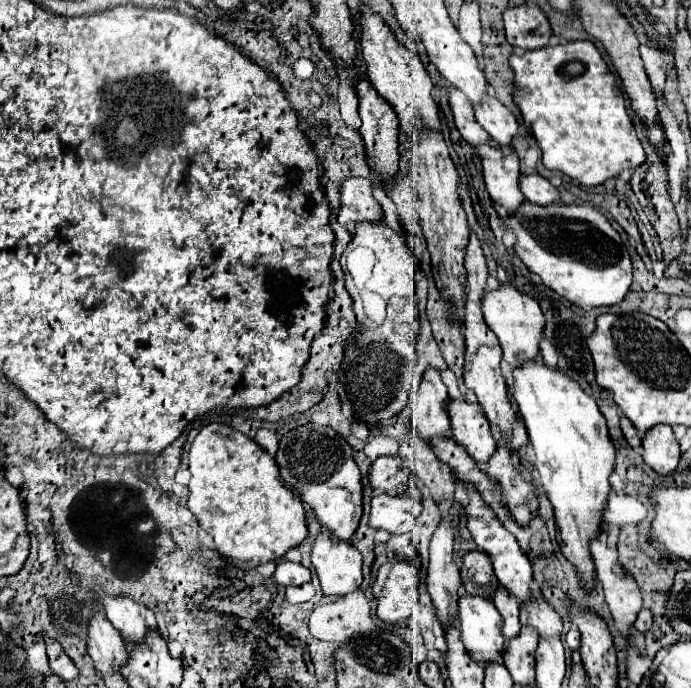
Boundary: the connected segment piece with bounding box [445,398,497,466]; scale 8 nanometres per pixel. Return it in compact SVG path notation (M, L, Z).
M449 398L445 410L451 420L453 438L465 446L467 454L479 466L485 466L487 460L493 456L497 444L491 436L487 420L483 420L483 408L479 408L479 404L471 400Z

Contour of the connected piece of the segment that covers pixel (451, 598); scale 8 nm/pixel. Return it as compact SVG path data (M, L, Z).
M451 512L441 514L443 520L429 546L429 568L427 568L427 588L437 612L437 618L443 624L457 620L457 602L461 576L459 568L453 562L453 530L451 530Z

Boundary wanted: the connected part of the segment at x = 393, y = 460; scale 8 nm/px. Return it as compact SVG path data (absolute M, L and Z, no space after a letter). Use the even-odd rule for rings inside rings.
M379 456L371 466L369 482L371 488L381 488L381 492L399 496L407 490L409 470L399 456Z

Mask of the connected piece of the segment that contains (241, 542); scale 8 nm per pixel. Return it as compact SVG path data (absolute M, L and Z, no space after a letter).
M209 424L205 426L191 444L189 450L189 510L197 516L199 526L213 536L215 548L219 554L229 558L239 568L257 568L263 562L279 560L293 546L299 546L307 536L305 508L301 504L299 492L289 488L281 474L279 466L269 452L263 452L255 440L227 424Z

